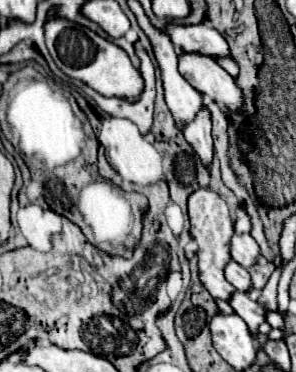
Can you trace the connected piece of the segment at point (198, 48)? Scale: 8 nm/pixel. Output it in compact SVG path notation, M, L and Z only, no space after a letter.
M168 23L167 34L173 45L187 52L201 53L211 59L231 57L231 49L225 37L219 31L207 27L207 23L199 25Z

